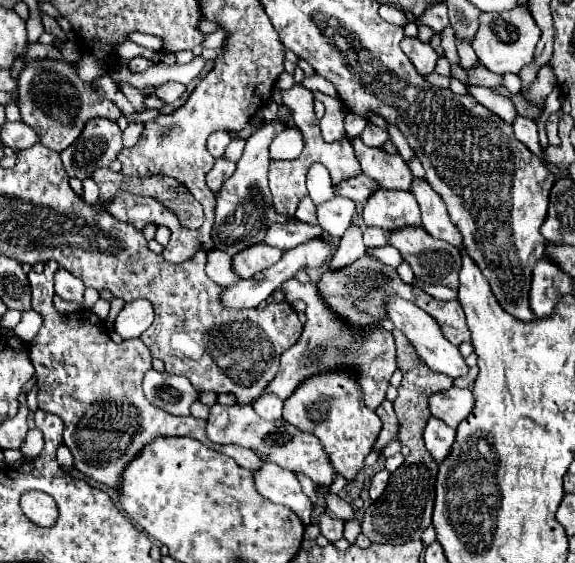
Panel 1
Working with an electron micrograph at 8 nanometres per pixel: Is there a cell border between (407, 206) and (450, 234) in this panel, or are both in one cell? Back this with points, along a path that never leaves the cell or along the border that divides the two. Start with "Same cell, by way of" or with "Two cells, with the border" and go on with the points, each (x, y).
Two cells, with the border (410, 191), (415, 196), (415, 199), (418, 203), (418, 208), (420, 209), (422, 228)

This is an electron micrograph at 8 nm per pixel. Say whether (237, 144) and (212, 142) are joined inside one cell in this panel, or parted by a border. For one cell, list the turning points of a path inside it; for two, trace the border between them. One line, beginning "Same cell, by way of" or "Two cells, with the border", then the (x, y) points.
Two cells, with the border (224, 156), (226, 148), (228, 148), (229, 143), (232, 141), (232, 139)

